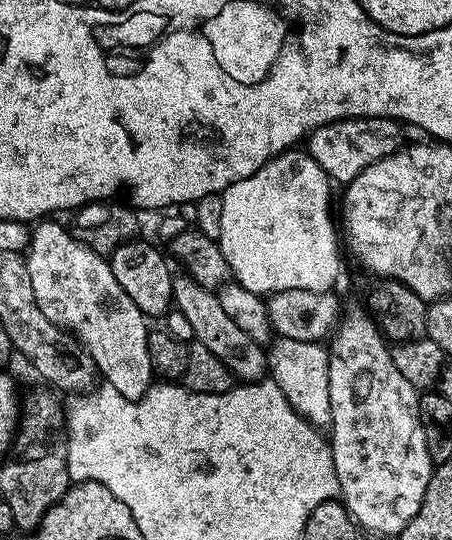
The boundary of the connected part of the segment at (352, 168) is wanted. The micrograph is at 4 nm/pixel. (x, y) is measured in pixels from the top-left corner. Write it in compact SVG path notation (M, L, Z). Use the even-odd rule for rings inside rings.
M342 118L332 124L324 124L310 131L308 135L308 153L320 168L335 183L345 184L356 180L364 168L376 164L376 160L384 160L401 150L403 127L392 118Z

